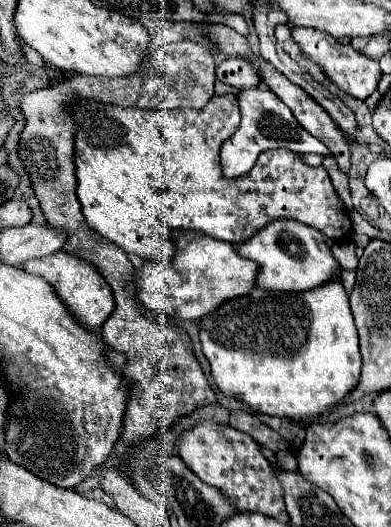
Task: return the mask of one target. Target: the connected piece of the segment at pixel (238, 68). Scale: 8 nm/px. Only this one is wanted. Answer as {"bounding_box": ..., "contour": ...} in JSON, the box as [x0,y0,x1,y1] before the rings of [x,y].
{"bounding_box":[217,58,263,90],"contour":[[[225,58],[217,66],[217,80],[235,86],[237,90],[249,88],[249,86],[259,86],[263,82],[259,70],[255,64],[243,58]]]}

